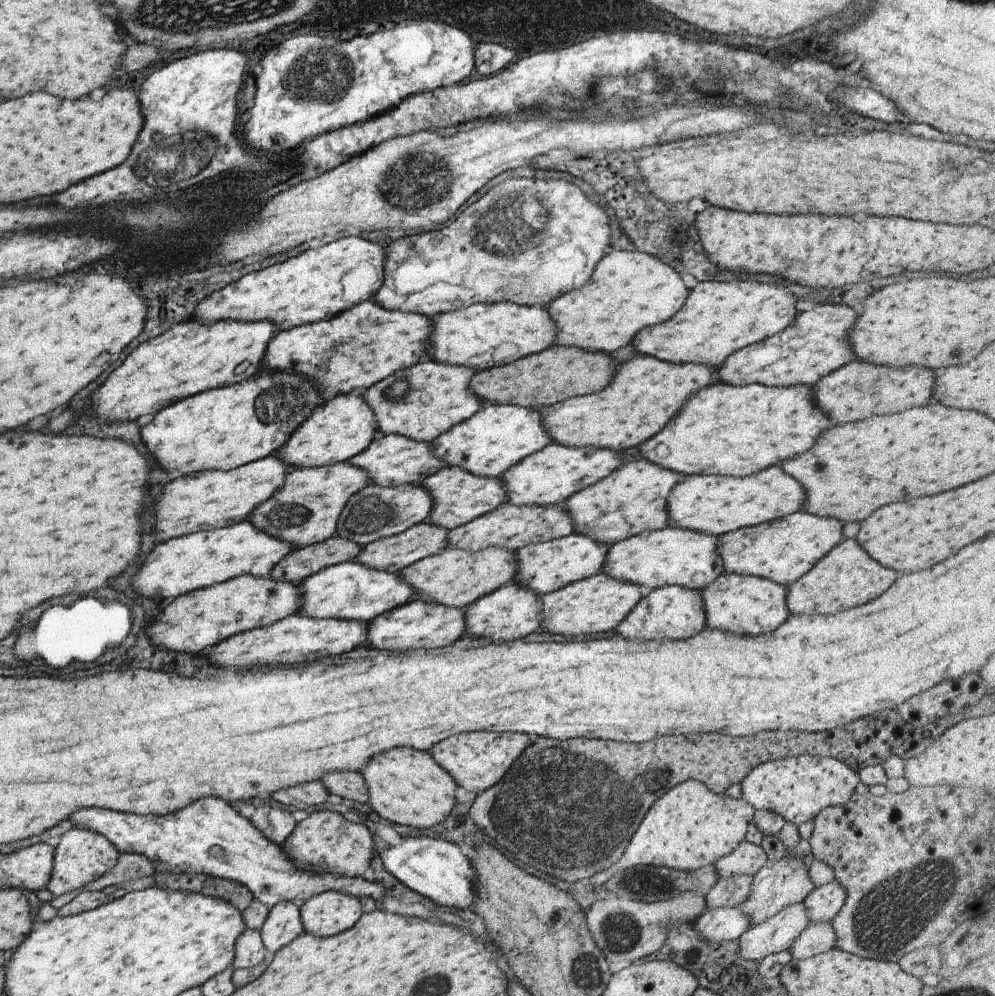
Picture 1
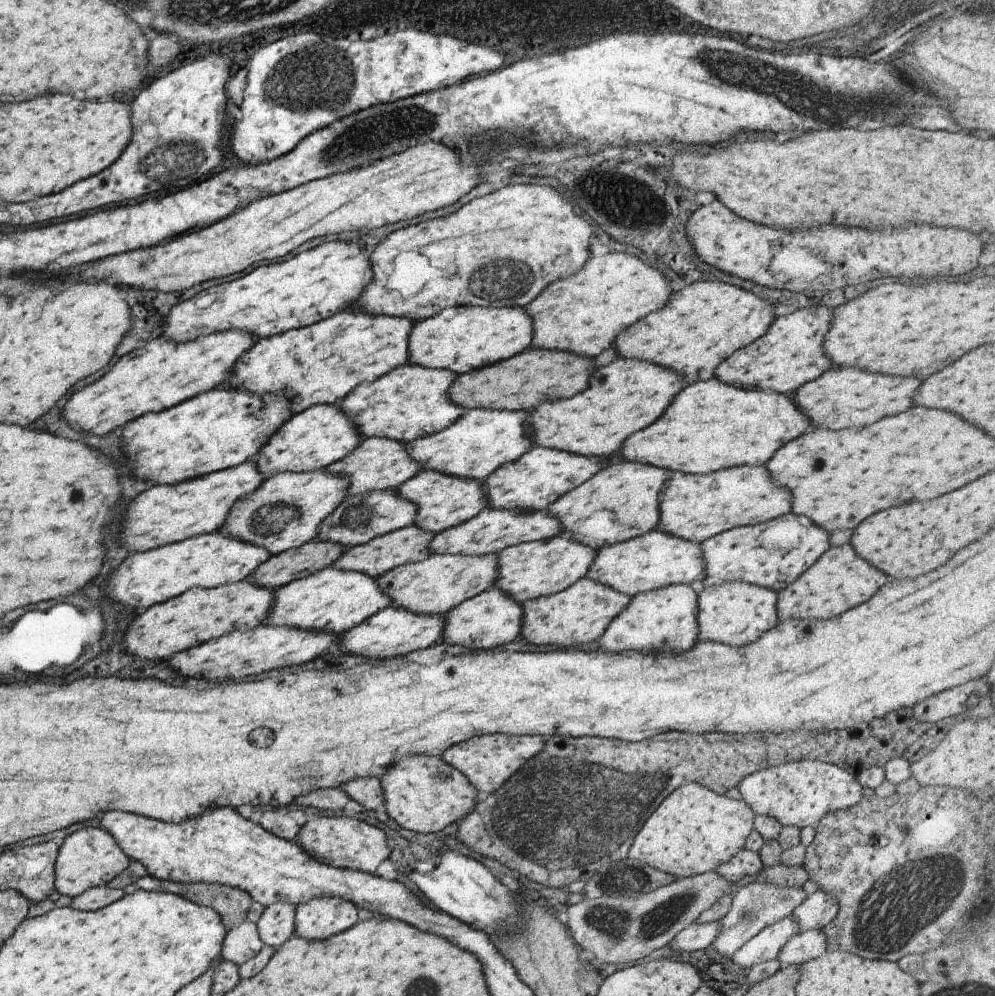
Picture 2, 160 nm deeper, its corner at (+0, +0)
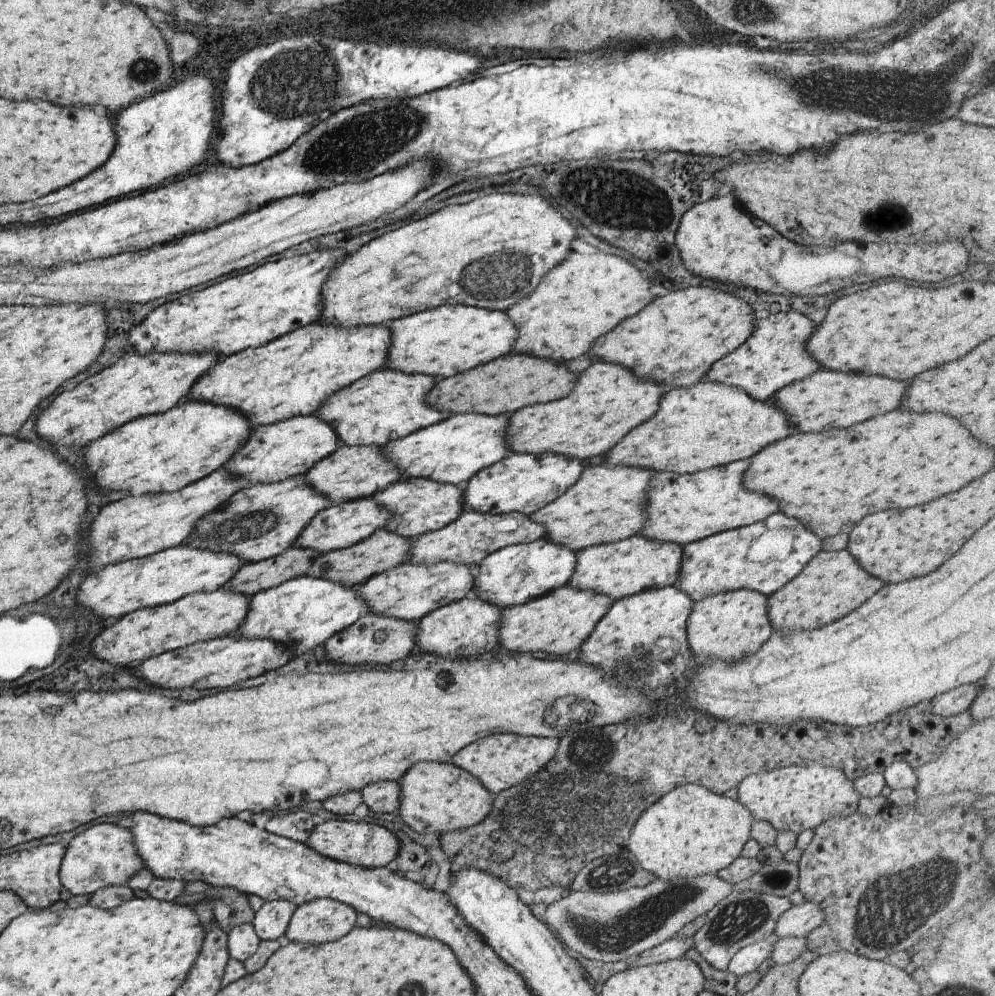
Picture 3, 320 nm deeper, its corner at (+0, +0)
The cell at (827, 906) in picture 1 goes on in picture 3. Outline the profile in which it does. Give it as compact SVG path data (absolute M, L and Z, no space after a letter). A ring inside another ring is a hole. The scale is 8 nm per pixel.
M807 901L800 905L791 905L775 921L774 933L777 938L803 939L821 924L823 917L822 910Z

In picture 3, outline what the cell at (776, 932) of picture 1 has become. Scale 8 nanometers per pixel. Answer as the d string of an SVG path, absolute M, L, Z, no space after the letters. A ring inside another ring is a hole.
M766 939L754 942L749 946L739 949L728 962L726 970L737 978L759 968L759 964L770 956L773 942Z

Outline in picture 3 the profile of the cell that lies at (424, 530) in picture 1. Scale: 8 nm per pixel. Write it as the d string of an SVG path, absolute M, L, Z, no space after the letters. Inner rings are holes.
M375 529L373 534L344 549L332 550L319 555L304 574L325 579L344 587L354 587L365 582L370 576L389 570L405 562L410 539L396 535L385 529Z

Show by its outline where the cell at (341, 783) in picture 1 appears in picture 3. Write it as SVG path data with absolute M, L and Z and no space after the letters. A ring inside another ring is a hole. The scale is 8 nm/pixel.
M375 782L359 792L369 810L380 813L397 812L400 801L400 784L395 782Z

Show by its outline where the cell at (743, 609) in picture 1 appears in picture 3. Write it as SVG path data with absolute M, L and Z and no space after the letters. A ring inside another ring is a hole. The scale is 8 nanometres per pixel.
M739 589L695 601L686 620L686 643L695 662L699 665L714 660L722 664L737 662L759 650L772 631L766 615L767 597L757 591Z

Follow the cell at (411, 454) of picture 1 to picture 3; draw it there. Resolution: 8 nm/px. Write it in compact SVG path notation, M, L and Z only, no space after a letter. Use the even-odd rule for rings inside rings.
M340 445L329 456L322 458L302 475L302 480L332 505L345 501L371 497L389 484L399 480L394 464L387 460L375 445Z

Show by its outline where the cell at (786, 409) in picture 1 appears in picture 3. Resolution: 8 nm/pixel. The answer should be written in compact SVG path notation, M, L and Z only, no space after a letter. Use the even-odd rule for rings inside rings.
M703 380L685 387L665 389L659 397L655 414L645 419L645 422L635 425L632 430L635 432L629 430L617 444L604 452L605 460L601 464L637 466L651 471L674 472L678 475L691 474L733 461L749 459L768 444L793 433L784 414L773 402L753 400L741 389Z

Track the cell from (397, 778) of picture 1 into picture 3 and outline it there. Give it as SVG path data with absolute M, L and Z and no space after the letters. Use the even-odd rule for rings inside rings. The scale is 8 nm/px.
M435 761L417 762L398 781L400 821L419 834L460 831L481 822L494 801L489 791L465 769Z

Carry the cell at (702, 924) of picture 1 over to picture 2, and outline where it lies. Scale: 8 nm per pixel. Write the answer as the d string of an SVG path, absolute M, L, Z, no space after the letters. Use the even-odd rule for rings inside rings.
M695 920L689 926L680 930L668 942L668 945L671 950L677 950L679 953L696 951L708 948L717 933L718 921L701 924Z

